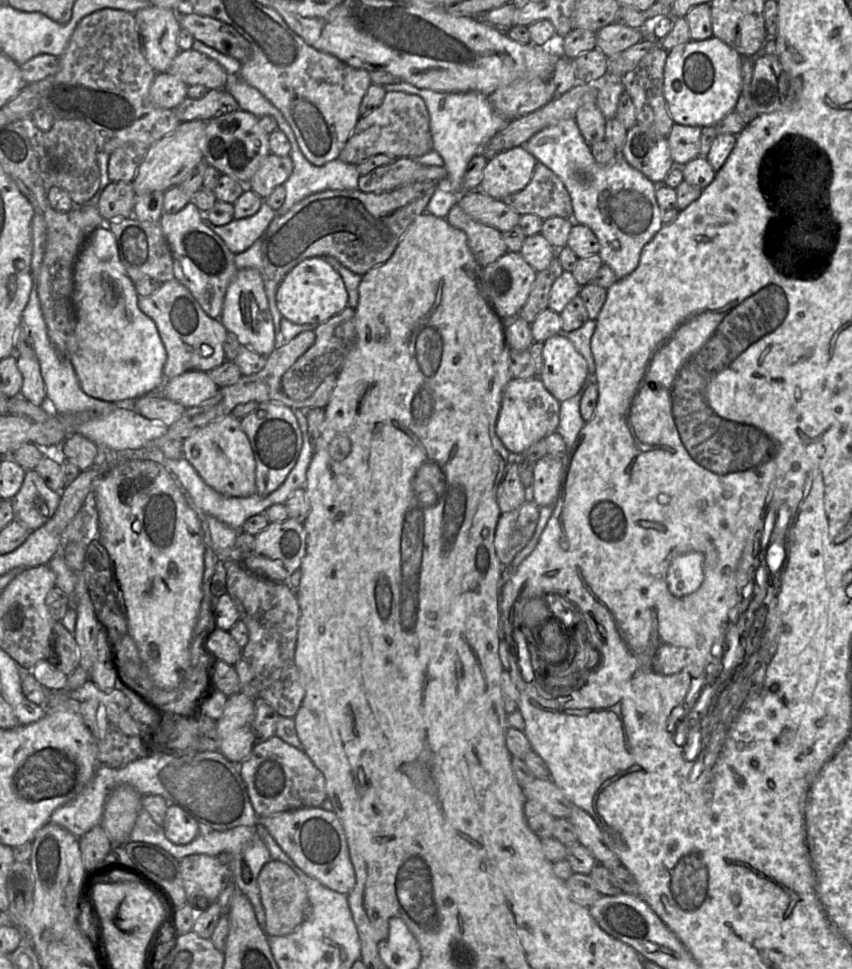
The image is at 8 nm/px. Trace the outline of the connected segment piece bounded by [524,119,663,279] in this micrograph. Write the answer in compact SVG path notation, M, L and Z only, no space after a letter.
M575 119L562 120L544 128L524 146L562 180L572 200L572 220L595 233L604 264L611 267L619 279L631 274L639 265L644 246L663 226L656 199L658 185L621 156L609 165L598 164Z

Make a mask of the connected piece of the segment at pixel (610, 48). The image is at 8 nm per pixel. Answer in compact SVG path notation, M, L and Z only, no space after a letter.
M611 23L596 32L596 47L609 59L643 39L643 29Z

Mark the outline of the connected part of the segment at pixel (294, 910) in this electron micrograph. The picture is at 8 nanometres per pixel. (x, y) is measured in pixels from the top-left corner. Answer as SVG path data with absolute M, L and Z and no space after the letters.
M271 860L262 867L257 883L266 916L264 931L267 936L285 936L294 932L305 920L304 910L308 903L308 893L303 881L287 864Z

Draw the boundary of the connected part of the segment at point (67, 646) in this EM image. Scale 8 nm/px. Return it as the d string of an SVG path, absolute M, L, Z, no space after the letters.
M56 621L54 624L51 655L47 661L67 676L80 665L75 637L61 621Z

